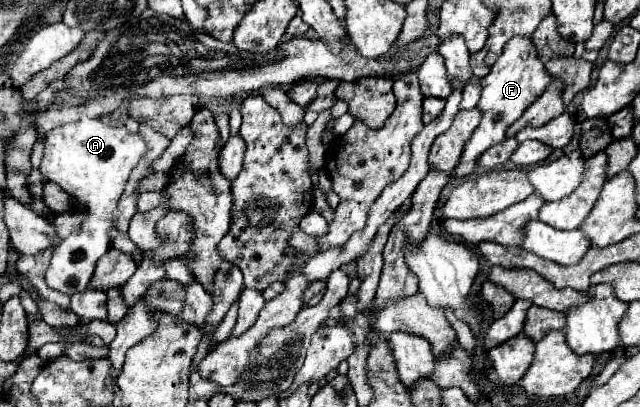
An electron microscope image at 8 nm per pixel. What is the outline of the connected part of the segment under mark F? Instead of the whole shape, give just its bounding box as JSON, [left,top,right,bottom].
[454,36,554,176]

